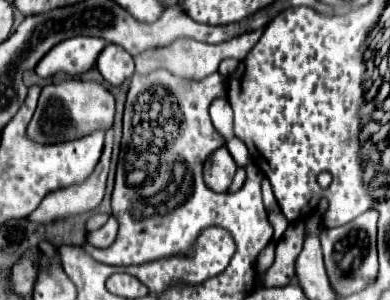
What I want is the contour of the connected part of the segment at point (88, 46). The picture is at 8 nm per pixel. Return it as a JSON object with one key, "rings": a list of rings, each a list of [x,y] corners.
{"rings":[[[75,36],[75,38],[63,40],[55,48],[51,48],[51,52],[43,56],[43,60],[39,60],[39,64],[35,66],[35,72],[39,78],[49,78],[51,74],[57,74],[57,72],[79,76],[95,64],[103,48],[105,48],[103,38]]]}

